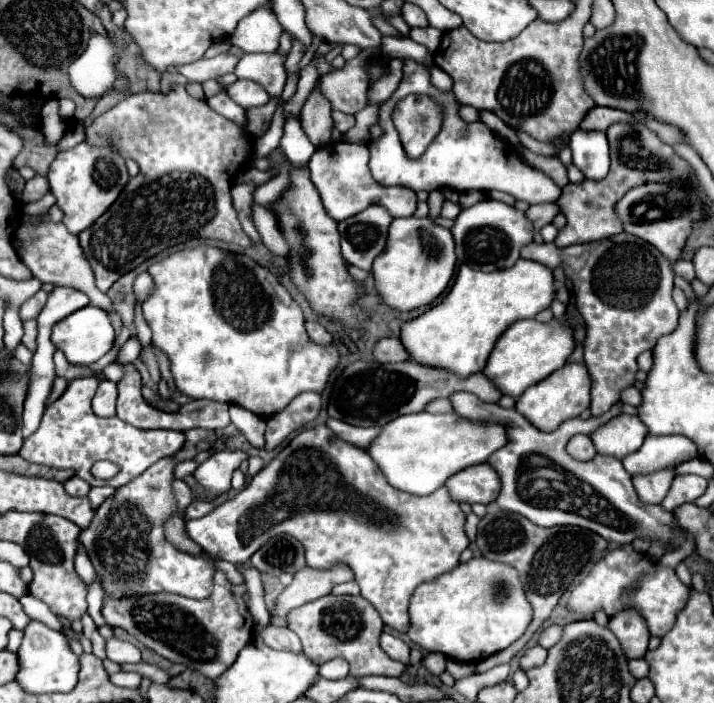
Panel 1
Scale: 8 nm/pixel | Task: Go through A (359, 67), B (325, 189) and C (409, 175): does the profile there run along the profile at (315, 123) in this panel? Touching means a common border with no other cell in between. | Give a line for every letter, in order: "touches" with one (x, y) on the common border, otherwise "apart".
A: touches (324, 97)
B: touches (324, 145)
C: apart

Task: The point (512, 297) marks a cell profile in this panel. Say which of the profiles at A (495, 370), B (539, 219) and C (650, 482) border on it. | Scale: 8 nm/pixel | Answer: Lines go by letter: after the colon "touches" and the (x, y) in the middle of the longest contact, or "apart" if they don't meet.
A: touches (501, 335)
B: apart
C: apart

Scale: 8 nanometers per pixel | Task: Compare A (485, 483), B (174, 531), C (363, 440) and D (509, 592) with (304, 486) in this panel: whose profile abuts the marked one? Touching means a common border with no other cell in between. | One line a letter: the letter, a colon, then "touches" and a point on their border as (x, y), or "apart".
A: touches (449, 495)
B: touches (191, 538)
C: touches (344, 439)
D: touches (417, 588)

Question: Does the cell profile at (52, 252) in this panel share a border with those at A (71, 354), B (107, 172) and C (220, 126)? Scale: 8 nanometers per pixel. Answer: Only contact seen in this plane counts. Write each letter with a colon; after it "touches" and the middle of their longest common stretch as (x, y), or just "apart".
A: touches (106, 316)
B: touches (67, 228)
C: touches (90, 265)

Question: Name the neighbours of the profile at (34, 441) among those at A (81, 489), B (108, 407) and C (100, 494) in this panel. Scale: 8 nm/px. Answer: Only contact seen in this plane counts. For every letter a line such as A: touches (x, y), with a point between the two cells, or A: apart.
A: touches (83, 479)
B: touches (91, 406)
C: touches (103, 486)

